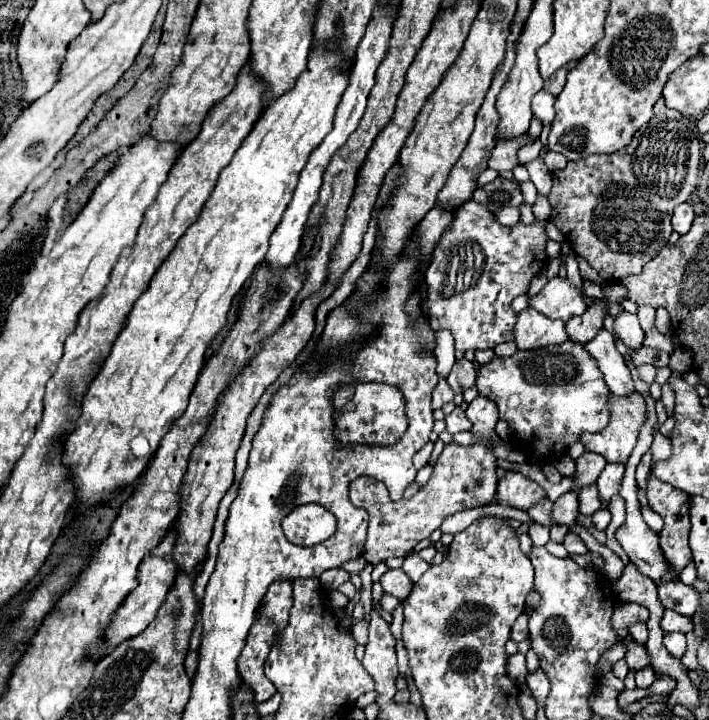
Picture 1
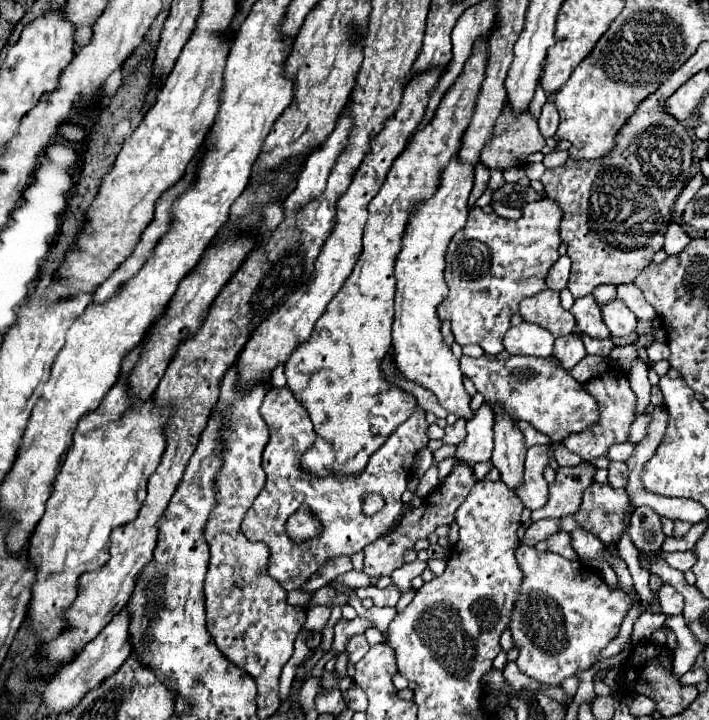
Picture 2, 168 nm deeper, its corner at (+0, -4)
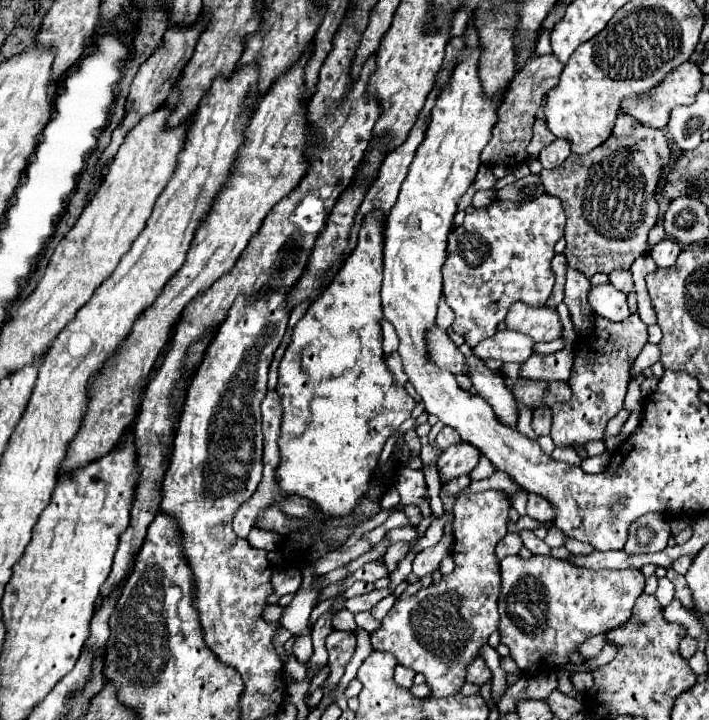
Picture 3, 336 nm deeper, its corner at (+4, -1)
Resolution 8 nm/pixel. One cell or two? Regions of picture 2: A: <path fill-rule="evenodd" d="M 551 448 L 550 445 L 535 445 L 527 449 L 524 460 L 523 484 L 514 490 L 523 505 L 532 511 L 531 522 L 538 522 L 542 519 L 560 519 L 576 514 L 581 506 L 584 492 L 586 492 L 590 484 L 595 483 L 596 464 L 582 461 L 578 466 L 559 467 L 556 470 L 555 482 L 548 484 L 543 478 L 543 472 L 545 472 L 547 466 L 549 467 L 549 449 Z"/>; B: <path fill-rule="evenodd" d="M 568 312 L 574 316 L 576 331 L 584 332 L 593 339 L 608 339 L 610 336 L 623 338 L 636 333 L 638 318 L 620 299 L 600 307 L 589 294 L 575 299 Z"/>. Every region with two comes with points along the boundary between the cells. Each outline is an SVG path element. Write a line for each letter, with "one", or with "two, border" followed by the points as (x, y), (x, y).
A: two, border (550, 484), (545, 504), (532, 511)
B: two, border (600, 307), (601, 318), (611, 335)

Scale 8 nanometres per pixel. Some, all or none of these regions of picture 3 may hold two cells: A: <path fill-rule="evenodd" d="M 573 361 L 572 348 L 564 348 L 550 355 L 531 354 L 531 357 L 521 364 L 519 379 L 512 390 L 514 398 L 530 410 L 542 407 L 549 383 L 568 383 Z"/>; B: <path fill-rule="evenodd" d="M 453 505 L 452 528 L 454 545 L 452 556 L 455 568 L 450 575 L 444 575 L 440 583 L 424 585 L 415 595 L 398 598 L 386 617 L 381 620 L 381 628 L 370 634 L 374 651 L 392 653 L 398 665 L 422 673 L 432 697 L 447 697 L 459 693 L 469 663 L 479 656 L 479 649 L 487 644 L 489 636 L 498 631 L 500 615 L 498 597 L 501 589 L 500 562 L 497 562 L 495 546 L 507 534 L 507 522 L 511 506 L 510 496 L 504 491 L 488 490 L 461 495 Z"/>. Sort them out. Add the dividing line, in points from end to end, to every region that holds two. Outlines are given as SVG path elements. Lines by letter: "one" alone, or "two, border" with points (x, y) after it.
A: two, border (519, 378), (543, 380), (548, 383)
B: one

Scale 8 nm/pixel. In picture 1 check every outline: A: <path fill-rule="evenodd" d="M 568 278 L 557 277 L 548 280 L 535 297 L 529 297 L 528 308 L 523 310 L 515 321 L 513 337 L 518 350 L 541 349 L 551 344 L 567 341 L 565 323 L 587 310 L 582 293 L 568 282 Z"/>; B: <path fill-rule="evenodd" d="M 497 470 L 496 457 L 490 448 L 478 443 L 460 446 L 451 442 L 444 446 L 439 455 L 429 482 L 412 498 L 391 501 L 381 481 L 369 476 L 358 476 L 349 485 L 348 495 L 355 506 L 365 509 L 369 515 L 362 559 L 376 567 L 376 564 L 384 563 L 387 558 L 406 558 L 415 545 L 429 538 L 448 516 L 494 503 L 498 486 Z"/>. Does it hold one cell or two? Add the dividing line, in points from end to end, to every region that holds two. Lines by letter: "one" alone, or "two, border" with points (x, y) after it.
A: two, border (528, 308), (531, 307), (550, 319), (562, 319), (565, 322)
B: one

